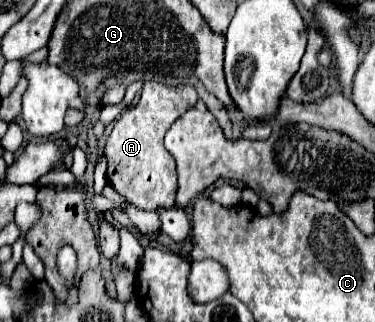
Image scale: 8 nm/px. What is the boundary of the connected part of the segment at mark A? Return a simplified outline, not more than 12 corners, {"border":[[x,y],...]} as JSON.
{"border":[[149,82],[105,142],[107,182],[141,210],[173,208],[169,126],[193,86]]}

